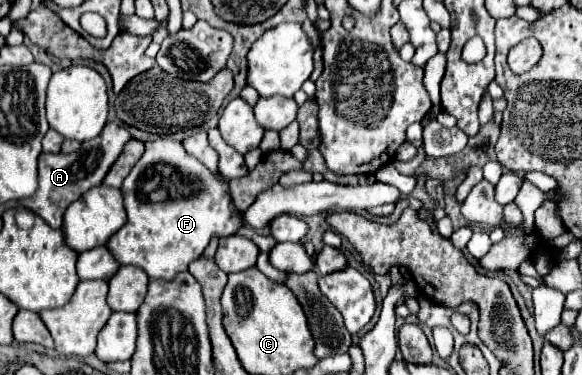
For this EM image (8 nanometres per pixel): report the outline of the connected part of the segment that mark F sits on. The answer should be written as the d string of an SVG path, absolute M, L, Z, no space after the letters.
M147 140L145 154L123 180L121 192L127 210L127 224L109 238L107 248L119 264L139 266L147 272L149 278L173 278L177 272L187 270L191 260L203 254L213 234L231 236L237 228L243 226L243 218L231 202L229 186L219 182L219 174L211 174L197 158L189 156L177 140Z

